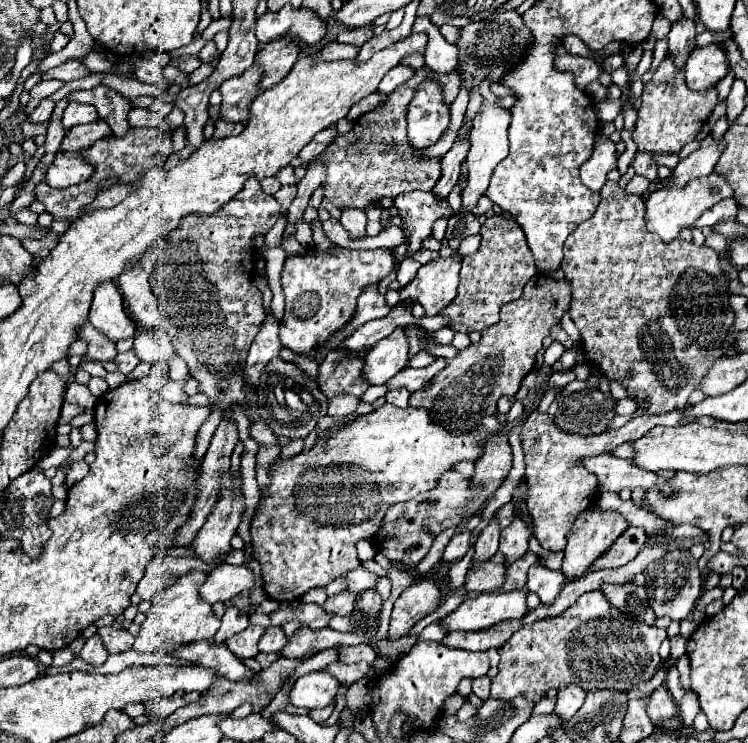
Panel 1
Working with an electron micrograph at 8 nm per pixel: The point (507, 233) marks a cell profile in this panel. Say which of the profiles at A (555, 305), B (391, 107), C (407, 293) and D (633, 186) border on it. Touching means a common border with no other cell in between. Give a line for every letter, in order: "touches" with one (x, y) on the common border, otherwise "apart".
A: touches (509, 302)
B: apart
C: touches (457, 286)
D: apart

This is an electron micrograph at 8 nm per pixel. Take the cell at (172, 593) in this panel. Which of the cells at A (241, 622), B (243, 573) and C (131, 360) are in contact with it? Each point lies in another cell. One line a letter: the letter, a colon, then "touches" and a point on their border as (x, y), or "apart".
A: touches (218, 629)
B: touches (199, 592)
C: apart

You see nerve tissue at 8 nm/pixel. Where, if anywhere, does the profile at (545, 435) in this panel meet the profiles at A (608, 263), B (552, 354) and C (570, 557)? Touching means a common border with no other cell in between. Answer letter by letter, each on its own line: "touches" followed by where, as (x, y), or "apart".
A: touches (663, 413)
B: apart
C: touches (567, 536)

